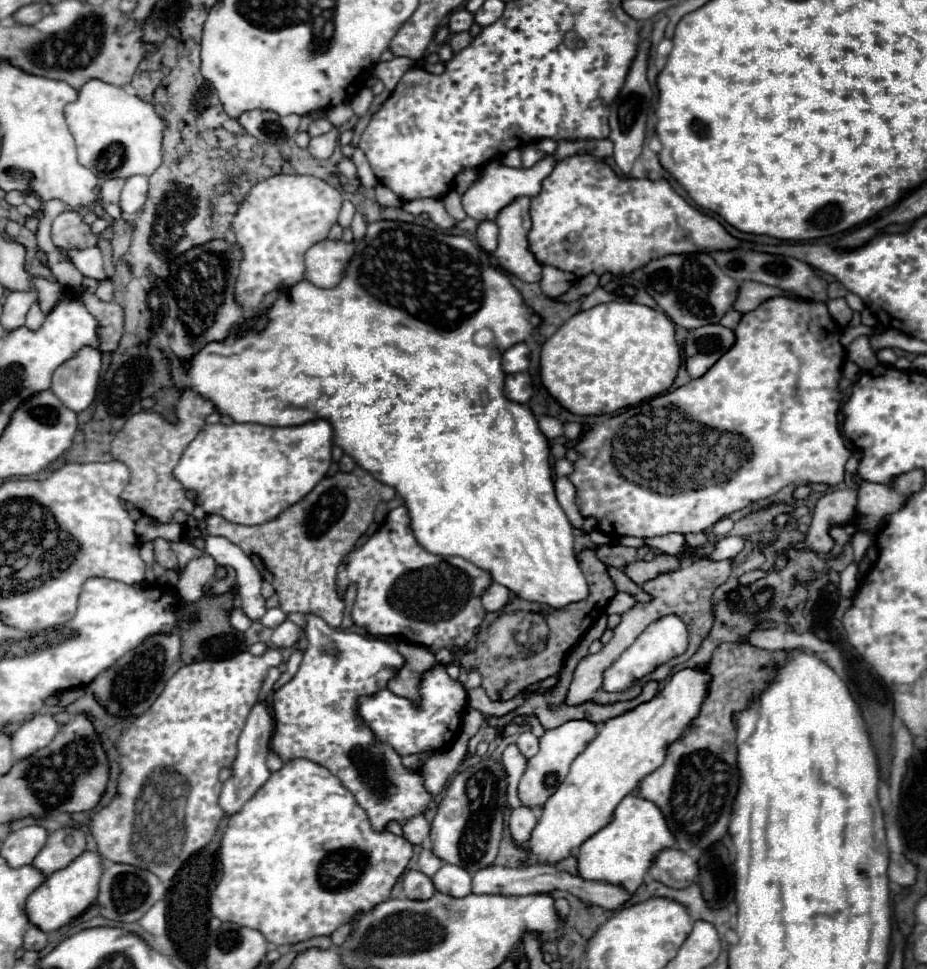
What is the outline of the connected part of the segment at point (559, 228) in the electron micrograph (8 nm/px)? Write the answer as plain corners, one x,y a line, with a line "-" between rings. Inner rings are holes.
571,156
557,162
551,176
543,180
543,192
531,200
531,218
531,250
535,256
539,256
539,262
575,272
579,278
587,276
589,272
629,274
659,256
731,250
741,244
737,238
727,234
727,230
715,218
701,214
687,204
667,180
623,180
605,162
595,160
593,156

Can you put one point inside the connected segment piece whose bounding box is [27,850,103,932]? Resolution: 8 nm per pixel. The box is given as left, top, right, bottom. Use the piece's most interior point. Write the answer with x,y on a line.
66,894

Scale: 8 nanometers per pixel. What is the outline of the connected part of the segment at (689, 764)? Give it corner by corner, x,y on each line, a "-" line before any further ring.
739,642
717,646
705,668
711,680
701,712
691,720
687,732
667,748
663,766
641,780
641,796
659,804
681,850
707,850
725,838
731,804
739,788
735,726
731,716
733,712
743,710
753,696
771,684
775,666
781,664
783,658
785,652
759,650

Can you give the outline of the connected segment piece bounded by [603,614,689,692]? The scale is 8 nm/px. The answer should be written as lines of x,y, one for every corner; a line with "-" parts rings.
669,614
665,618
655,620
653,624
649,624
639,638
603,672
603,688
607,688
607,692
621,692
623,688
631,688
631,684
643,676
647,676
649,672
653,672
657,666
669,662
671,658
683,654
687,650
687,626
683,624
681,618
677,618
675,614

